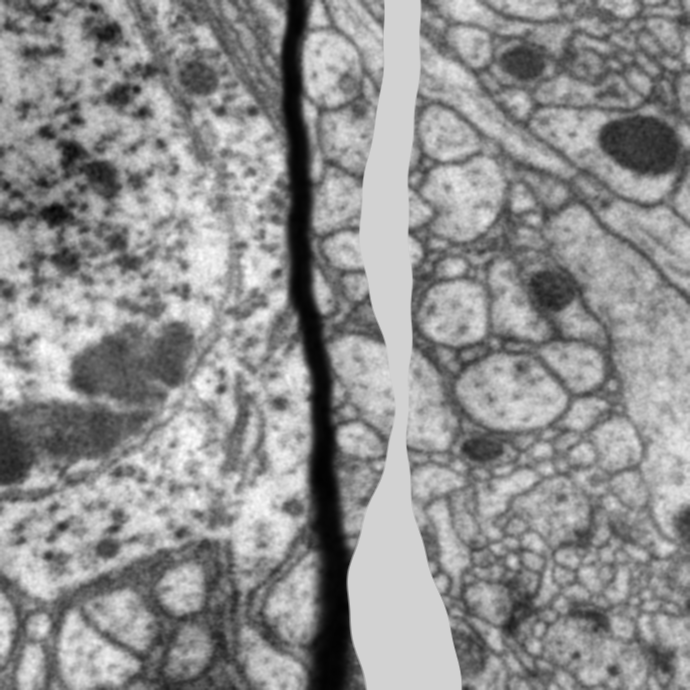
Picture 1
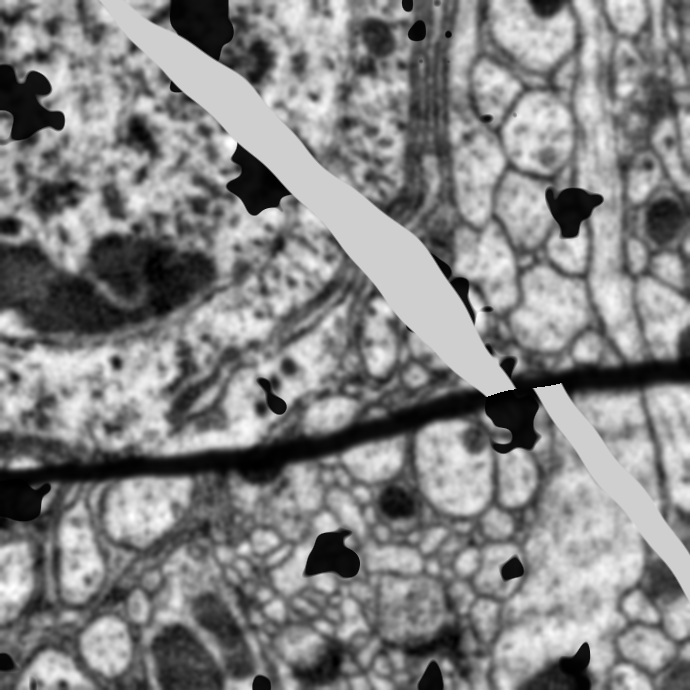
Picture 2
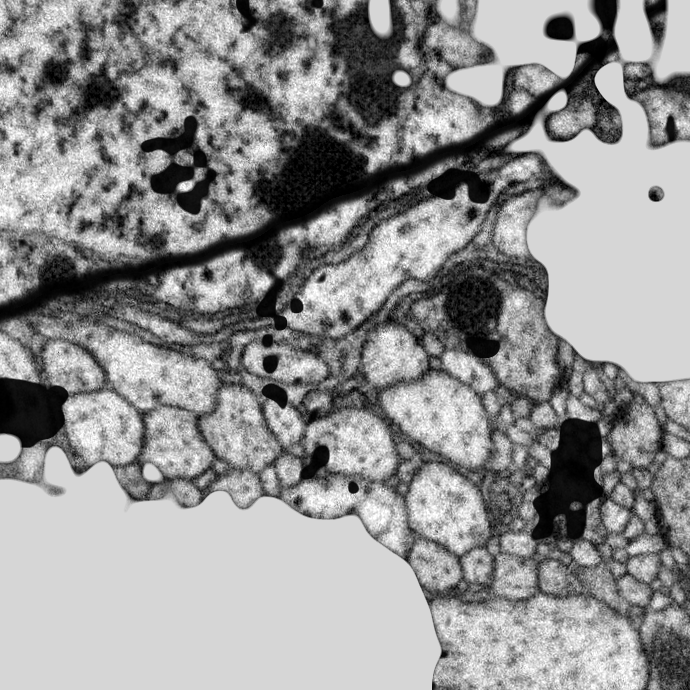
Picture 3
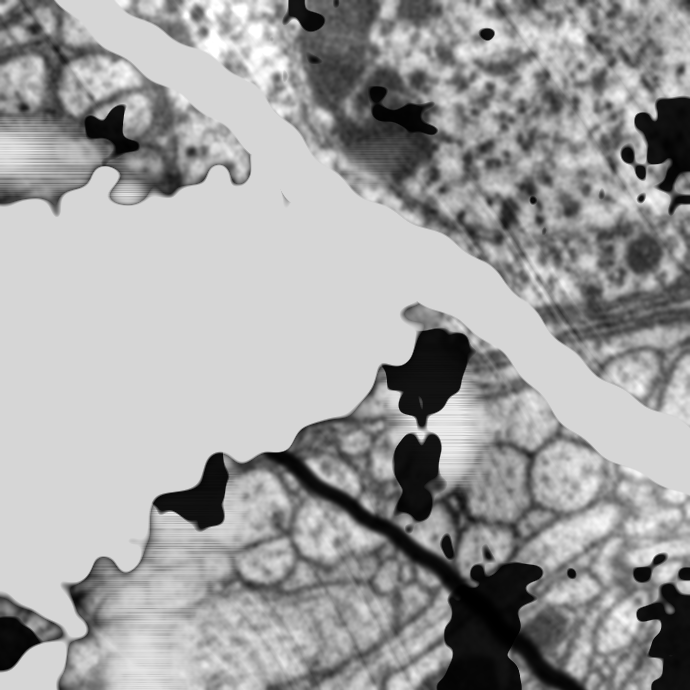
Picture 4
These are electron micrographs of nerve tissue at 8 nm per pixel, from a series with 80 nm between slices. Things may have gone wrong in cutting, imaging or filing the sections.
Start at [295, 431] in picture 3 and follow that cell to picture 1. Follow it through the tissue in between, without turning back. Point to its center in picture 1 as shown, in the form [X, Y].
[350, 251]

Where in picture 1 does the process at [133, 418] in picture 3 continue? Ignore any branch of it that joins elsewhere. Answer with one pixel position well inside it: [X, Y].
[331, 69]

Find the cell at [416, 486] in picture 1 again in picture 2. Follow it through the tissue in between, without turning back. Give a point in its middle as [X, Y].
[343, 502]

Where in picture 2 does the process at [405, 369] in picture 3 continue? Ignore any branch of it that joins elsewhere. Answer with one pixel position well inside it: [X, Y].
[328, 424]

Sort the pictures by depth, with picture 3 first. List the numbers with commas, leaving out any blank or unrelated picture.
3, 4, 2, 1

